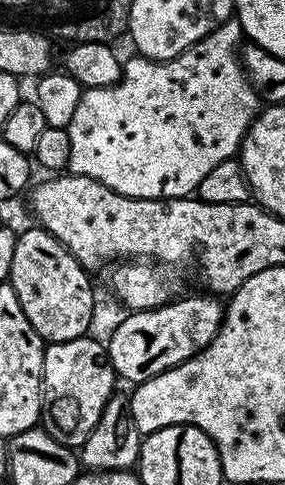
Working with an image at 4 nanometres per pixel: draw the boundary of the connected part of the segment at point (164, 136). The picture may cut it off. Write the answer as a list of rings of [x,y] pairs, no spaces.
[[[232,19],[218,25],[213,32],[205,35],[193,47],[189,47],[181,55],[177,55],[168,61],[151,61],[148,57],[131,55],[131,58],[122,62],[123,74],[116,85],[109,87],[97,87],[96,89],[84,89],[81,95],[81,103],[77,103],[77,111],[73,119],[67,125],[66,131],[69,135],[69,161],[67,169],[76,177],[88,177],[113,191],[117,191],[126,197],[137,199],[153,199],[162,201],[169,197],[189,197],[198,190],[201,179],[217,167],[217,163],[230,161],[239,152],[239,146],[243,144],[243,136],[249,131],[249,127],[255,122],[261,108],[261,98],[251,85],[251,80],[243,72],[241,64],[241,42],[245,34],[238,20]]]

